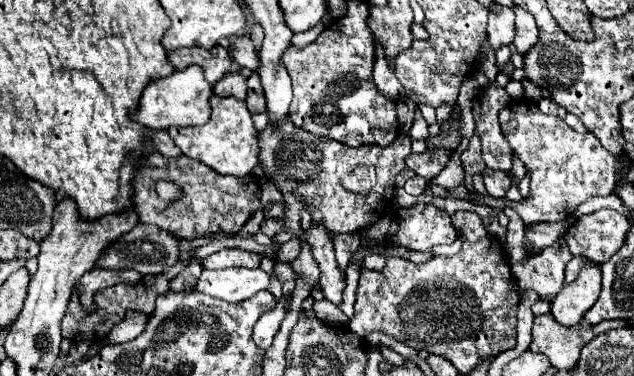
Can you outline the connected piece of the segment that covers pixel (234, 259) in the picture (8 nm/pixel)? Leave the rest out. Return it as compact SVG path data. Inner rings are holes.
M224 248L220 252L214 252L203 259L200 264L203 269L225 269L230 267L245 267L257 269L260 267L262 256L252 254L246 250L236 250L236 248Z

